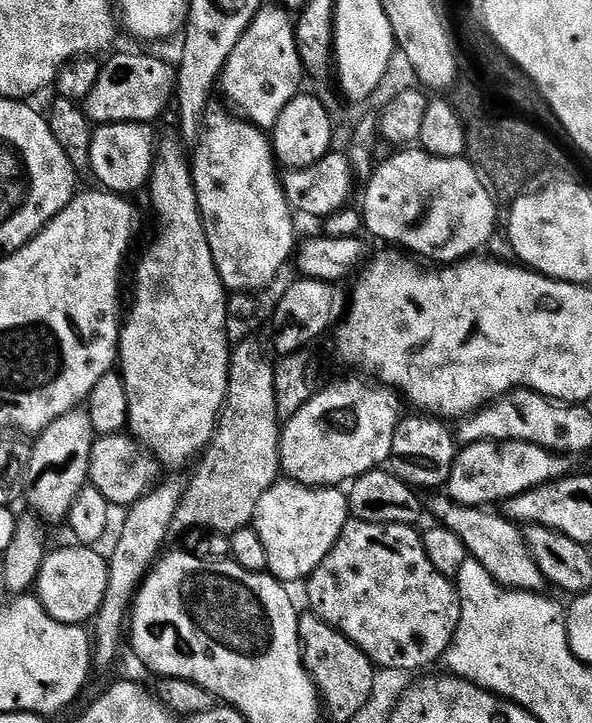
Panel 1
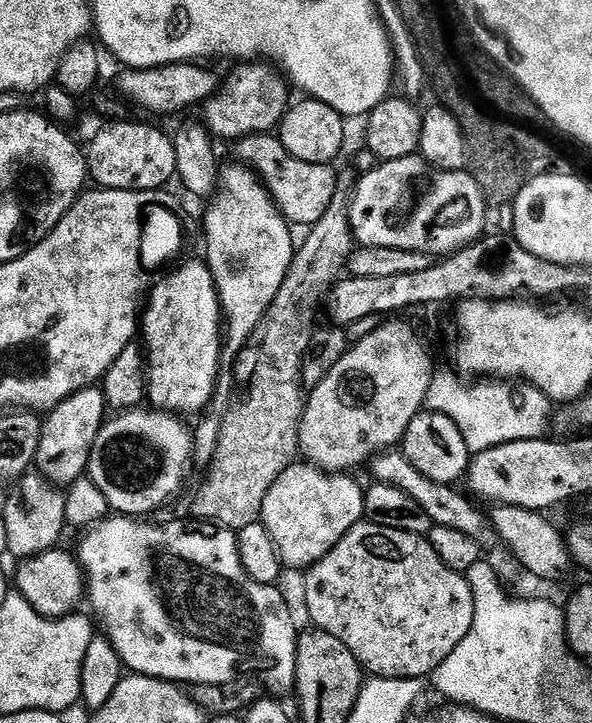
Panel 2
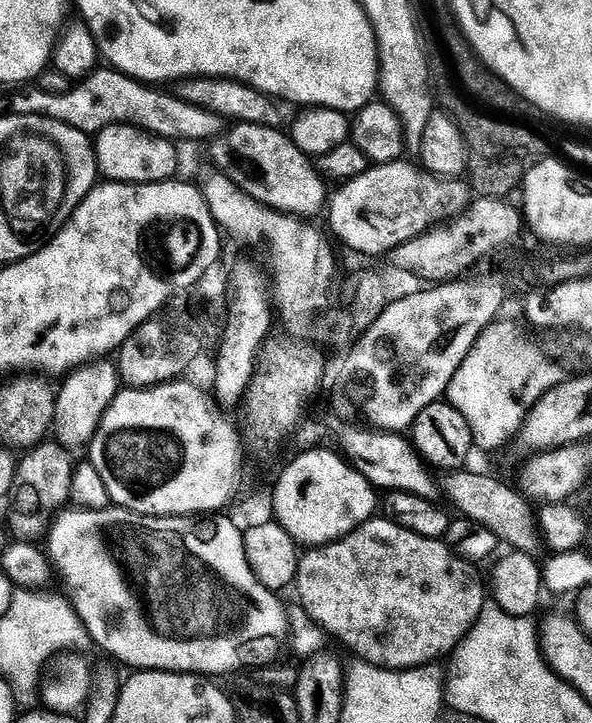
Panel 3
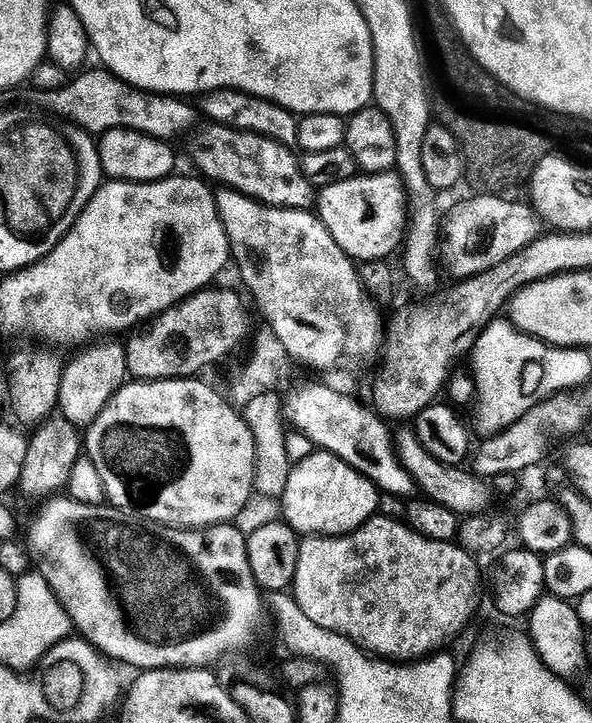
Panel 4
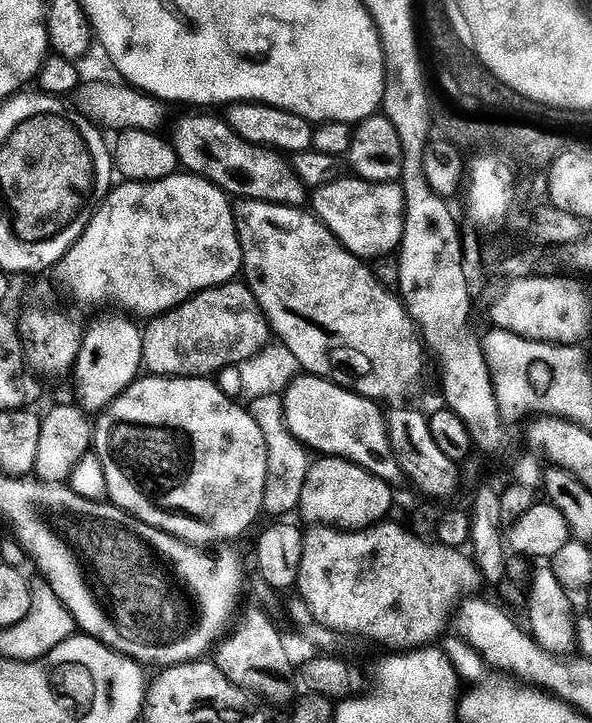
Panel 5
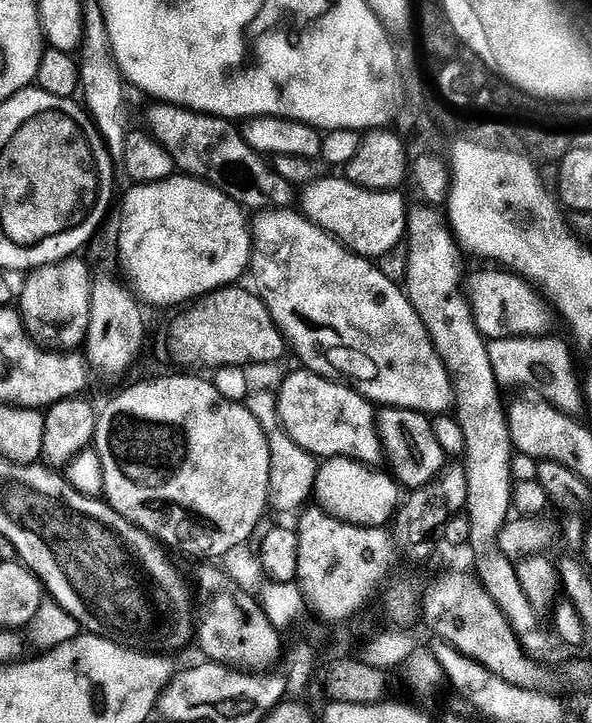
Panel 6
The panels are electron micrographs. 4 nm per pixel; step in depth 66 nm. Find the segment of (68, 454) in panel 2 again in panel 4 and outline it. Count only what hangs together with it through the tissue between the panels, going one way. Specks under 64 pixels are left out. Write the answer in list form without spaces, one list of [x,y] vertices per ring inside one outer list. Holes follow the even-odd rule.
[[[104,342],[101,348],[97,346],[89,347],[82,356],[77,360],[67,361],[66,367],[63,369],[63,376],[61,378],[60,398],[58,405],[59,415],[68,420],[69,423],[75,426],[92,426],[95,424],[97,418],[102,414],[102,410],[106,410],[108,403],[116,397],[116,393],[124,387],[126,381],[129,379],[128,375],[128,353],[125,345],[108,344],[112,342]]]

